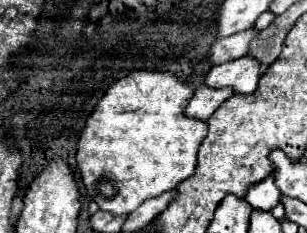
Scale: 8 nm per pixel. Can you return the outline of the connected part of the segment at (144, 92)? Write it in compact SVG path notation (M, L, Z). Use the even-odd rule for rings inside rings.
M133 71L129 73L129 77L115 81L97 101L77 141L77 167L89 197L103 211L131 213L143 201L177 187L183 179L187 179L195 171L197 149L205 139L205 135L209 133L209 125L201 119L185 115L185 107L191 101L191 97L193 97L191 85L173 71ZM105 183L113 187L111 197L105 197L101 193L101 187Z

